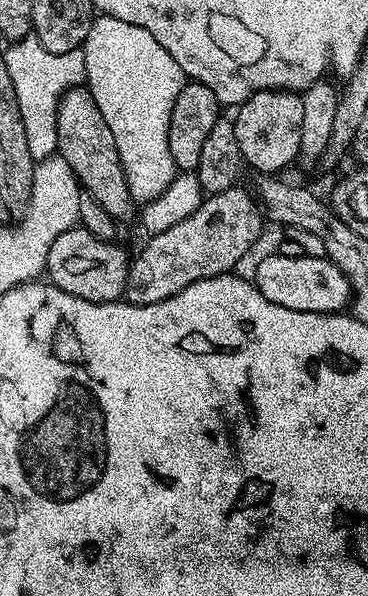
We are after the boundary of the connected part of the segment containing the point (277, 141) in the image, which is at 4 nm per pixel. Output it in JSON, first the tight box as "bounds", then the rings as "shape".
{"bounds":[234,89,303,175],"shape":[[[264,89],[235,110],[234,124],[244,165],[253,165],[260,175],[276,175],[300,155],[303,100],[295,92]]]}

